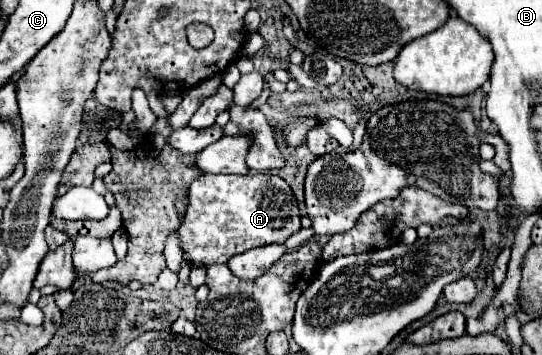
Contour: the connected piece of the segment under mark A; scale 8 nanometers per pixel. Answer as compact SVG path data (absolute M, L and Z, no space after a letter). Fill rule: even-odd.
M271 173L249 175L201 175L189 187L189 207L179 227L183 255L191 265L207 267L211 263L227 263L233 255L245 253L253 247L285 243L287 237L301 229L299 207L291 187Z

